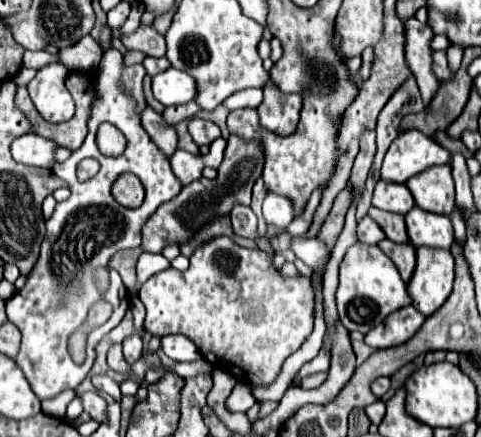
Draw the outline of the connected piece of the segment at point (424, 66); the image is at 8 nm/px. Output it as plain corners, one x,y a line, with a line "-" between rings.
415,17
403,21
403,27
405,27
405,63
419,85
423,103
429,105
431,97
439,89
439,81
431,73
431,39
433,39
431,27
427,23
419,23

